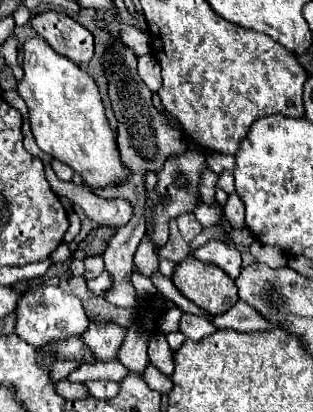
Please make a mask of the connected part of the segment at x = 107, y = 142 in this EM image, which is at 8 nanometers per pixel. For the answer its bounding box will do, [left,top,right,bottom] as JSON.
[17,34,127,188]

